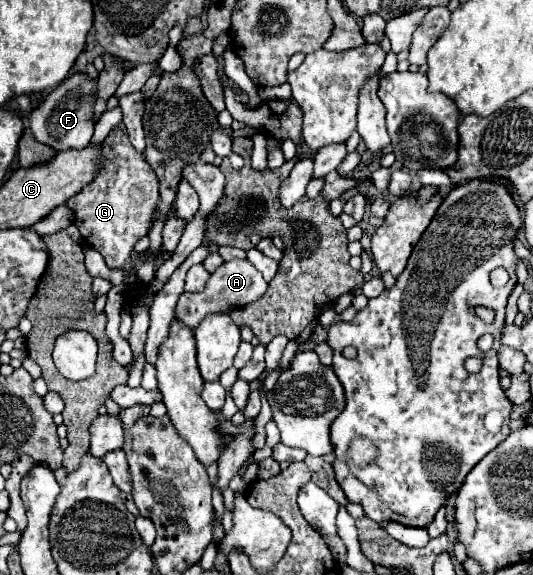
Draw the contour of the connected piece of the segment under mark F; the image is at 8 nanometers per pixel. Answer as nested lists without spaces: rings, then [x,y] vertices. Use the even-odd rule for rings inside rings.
[[[86,72],[70,74],[36,110],[28,114],[28,126],[32,128],[32,134],[36,134],[40,142],[52,146],[56,152],[68,148],[86,148],[94,134],[96,90],[98,78],[90,78]]]

